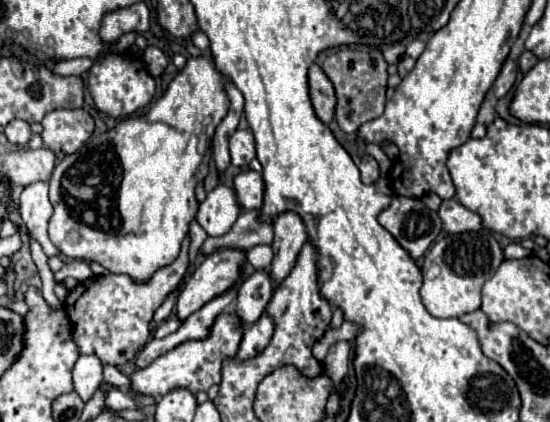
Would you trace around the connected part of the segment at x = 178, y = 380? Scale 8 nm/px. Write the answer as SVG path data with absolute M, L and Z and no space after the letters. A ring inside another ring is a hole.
M220 313L214 319L214 325L210 327L208 335L204 339L192 339L186 343L180 343L172 351L160 355L156 361L152 361L144 369L136 369L132 379L132 389L140 395L152 395L162 397L168 391L176 387L186 387L194 395L198 391L208 391L212 385L220 383L220 365L226 357L234 357L242 339L242 321L234 313Z

